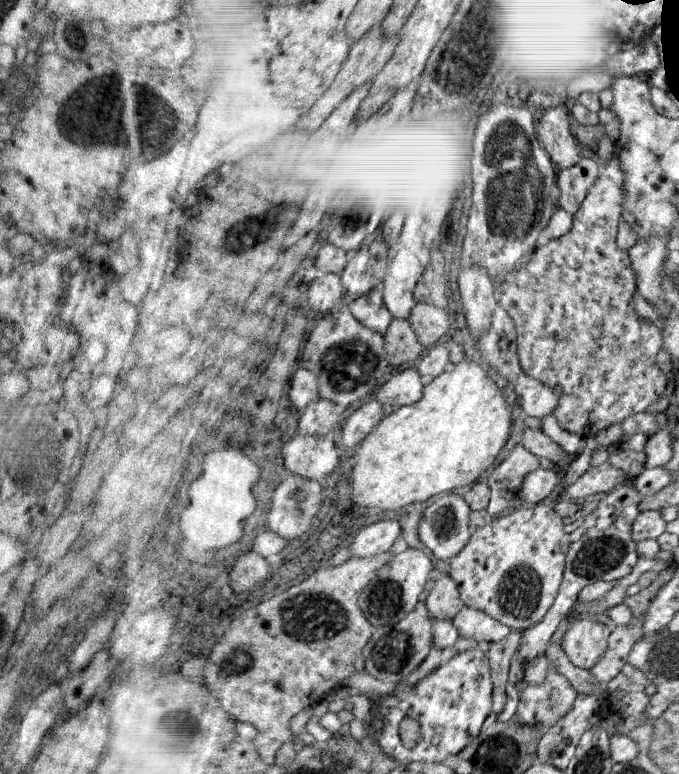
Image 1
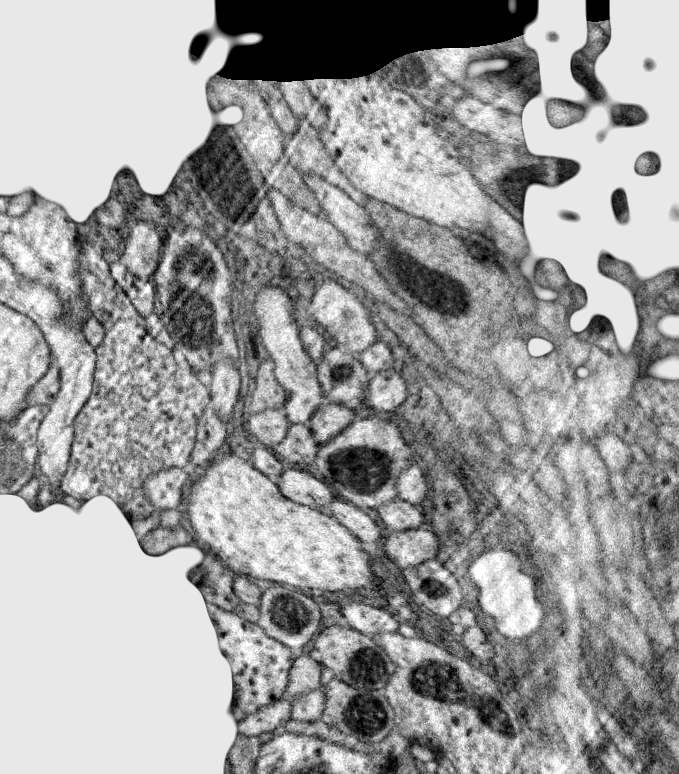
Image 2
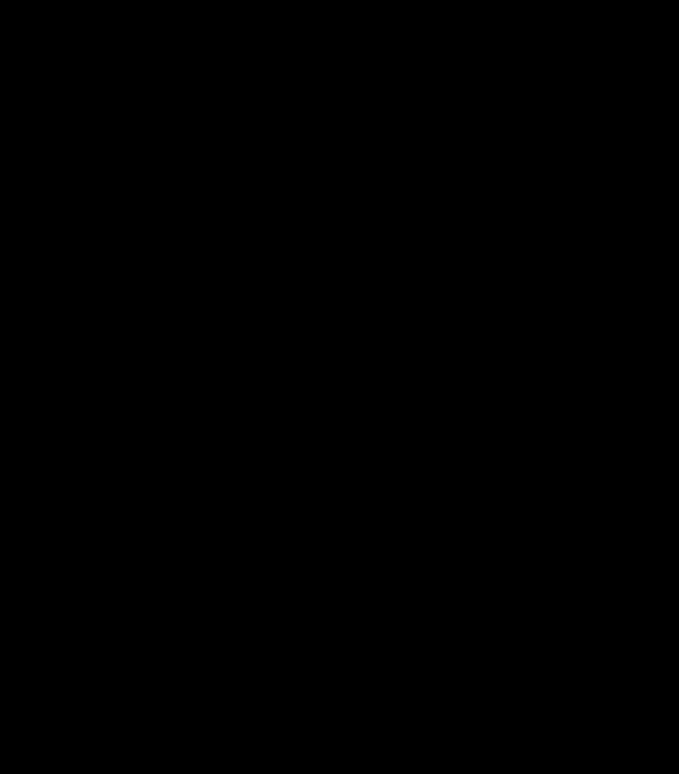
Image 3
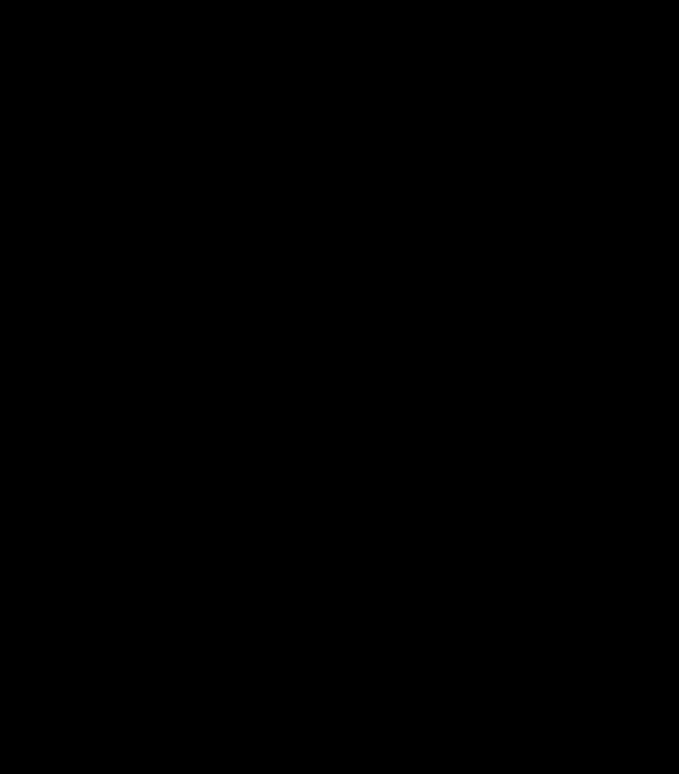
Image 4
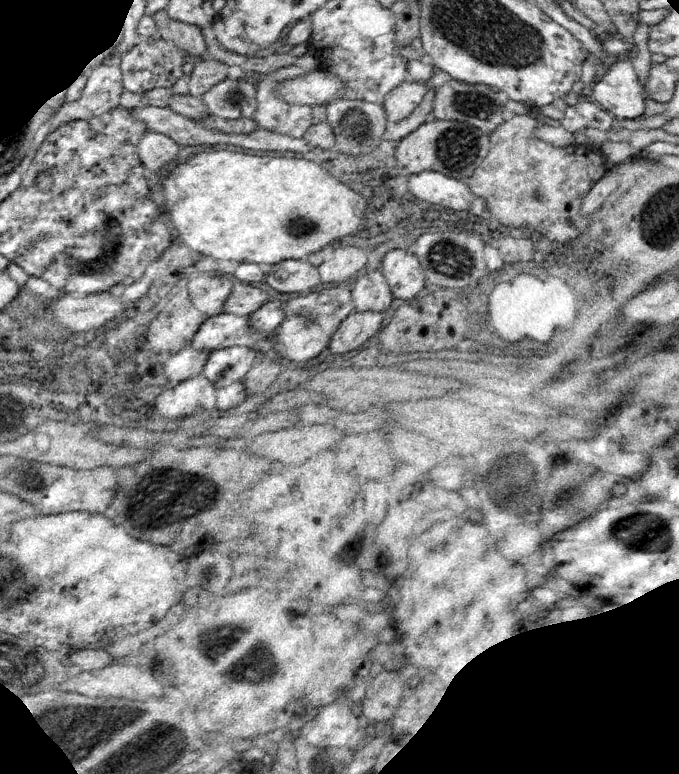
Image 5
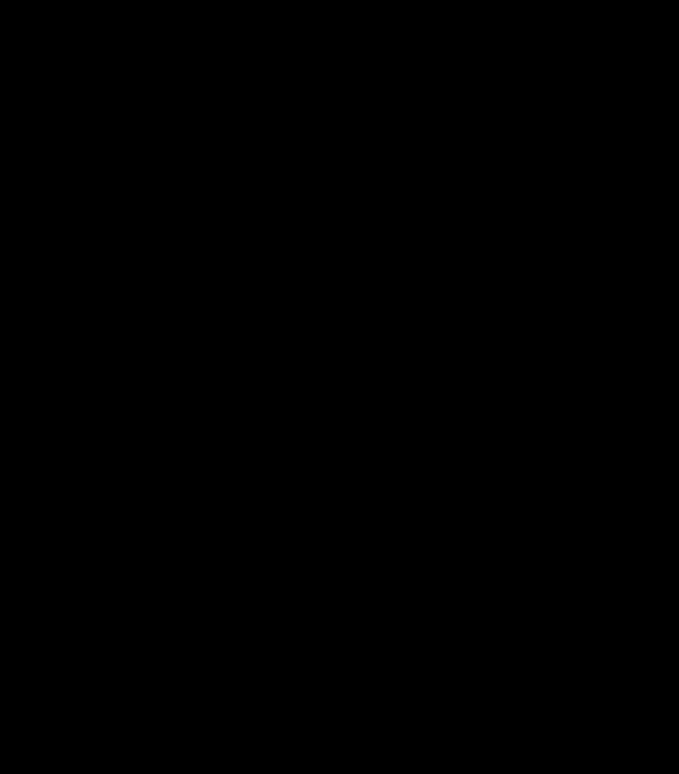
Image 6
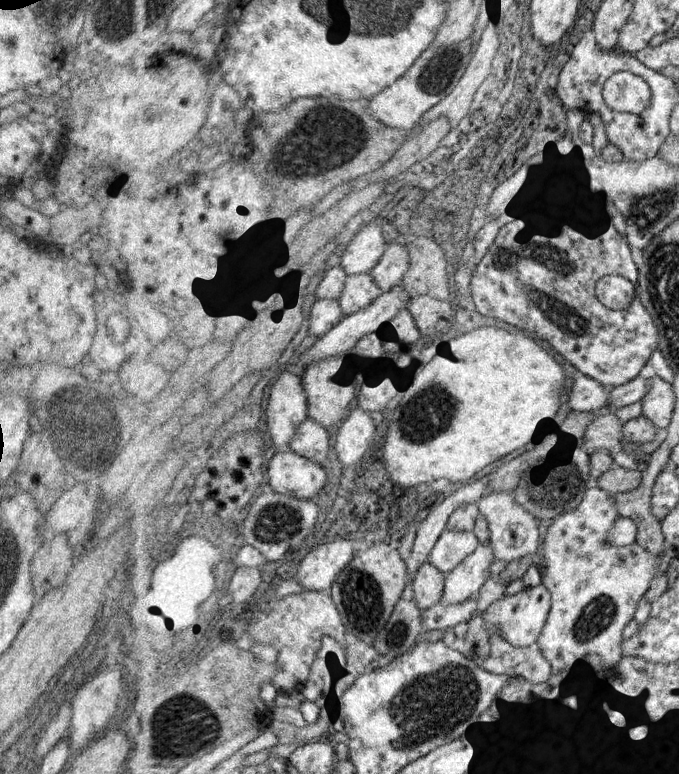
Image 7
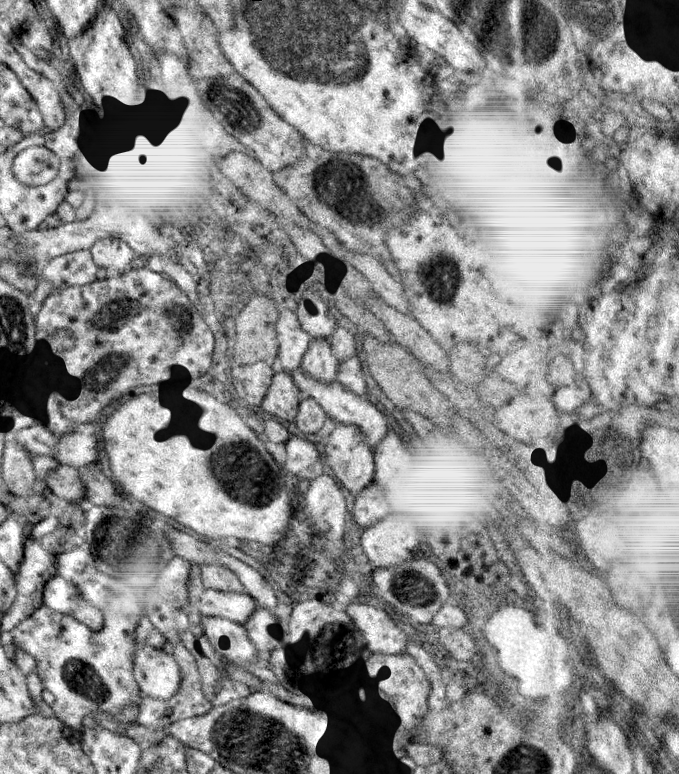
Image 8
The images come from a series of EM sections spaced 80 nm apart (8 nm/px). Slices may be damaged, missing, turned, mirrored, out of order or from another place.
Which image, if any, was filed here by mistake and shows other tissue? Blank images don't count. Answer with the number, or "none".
none

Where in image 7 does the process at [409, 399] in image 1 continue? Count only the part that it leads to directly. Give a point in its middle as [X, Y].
[375, 393]

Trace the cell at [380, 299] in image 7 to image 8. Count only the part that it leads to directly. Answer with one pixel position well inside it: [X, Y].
[341, 404]

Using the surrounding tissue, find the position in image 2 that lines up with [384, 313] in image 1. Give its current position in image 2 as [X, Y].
[316, 418]

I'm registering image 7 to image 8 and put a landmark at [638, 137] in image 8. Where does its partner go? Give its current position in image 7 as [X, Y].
[22, 123]

